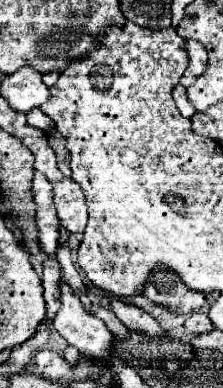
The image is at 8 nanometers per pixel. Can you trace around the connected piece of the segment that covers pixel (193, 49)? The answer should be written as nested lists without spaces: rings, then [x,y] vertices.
[[[187,41],[187,53],[189,53],[189,67],[187,67],[185,75],[181,77],[183,85],[189,85],[197,77],[201,77],[207,69],[207,51],[205,51],[203,43]]]

